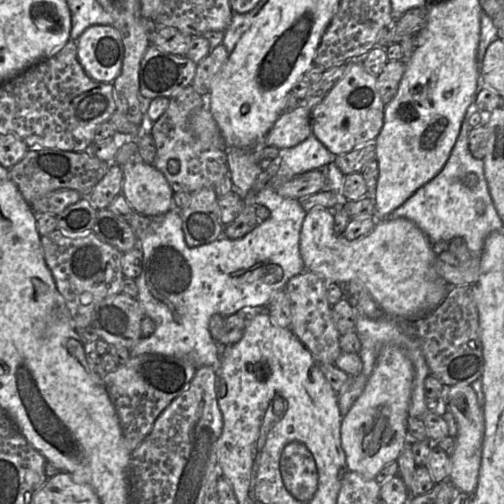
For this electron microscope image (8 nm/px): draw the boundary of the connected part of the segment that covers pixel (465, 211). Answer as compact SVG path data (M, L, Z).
M468 120L463 121L459 136L451 151L451 154L442 170L429 182L416 190L401 206L391 212L385 219L406 218L412 221L429 239L431 243L438 241L451 241L455 237L461 237L470 243L469 250L472 251L472 241L475 241L474 225L479 220L475 209L478 200L483 201L483 210L489 212L489 207L495 208L491 199L488 185L484 175L483 159L475 158L468 147L468 134L473 129Z

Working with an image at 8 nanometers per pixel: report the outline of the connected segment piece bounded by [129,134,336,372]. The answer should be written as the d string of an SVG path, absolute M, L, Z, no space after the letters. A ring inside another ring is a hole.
M310 134L304 141L297 144L296 146L280 149L279 151L280 166L275 177L262 190L256 193L253 193L251 191L250 194L246 197L253 204L264 205L265 207L267 207L270 211L270 217L266 220L260 221L252 231L250 231L248 234L246 234L245 236L239 239L231 240L225 236L222 236L219 239L210 242L208 244L203 244L196 247L189 247L186 244L184 238L182 221L180 218L179 211L177 209L173 208L163 216L148 216L148 217L161 217L161 220L160 220L160 225L152 233L148 234L147 236L145 236L145 238L140 240L138 244L138 247L141 249L143 253L143 262L142 262L142 272L135 279L135 281L138 287L137 300L141 305L144 315L150 317L155 322L155 331L150 336L146 338L141 338L138 341L138 343L129 351L130 357L138 356L146 353L173 356L190 361L196 367L196 369L202 366L210 366L216 372L216 370L218 370L219 368L220 360L219 360L217 343L212 339L211 334L209 332L210 318L214 314L220 314L226 317L231 314L237 313L239 311L244 311L248 315L248 317L254 316L262 312L267 312L266 304L268 303L268 300L270 299L271 295L274 292L285 290L285 286L289 281L289 279L305 271L305 266L299 251L299 238L300 238L301 226L307 212L302 208L298 199L286 198L279 195L276 191L276 185L280 182L291 180L295 176L311 170L318 170L318 169L324 170L329 163L333 162L335 156L336 155L329 152L328 149L313 134Z

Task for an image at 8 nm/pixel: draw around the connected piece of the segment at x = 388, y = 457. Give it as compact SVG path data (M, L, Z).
M393 344L382 346L362 393L341 419L340 440L348 471L375 480L384 466L397 460L409 439L407 418L413 380L412 362L402 350Z

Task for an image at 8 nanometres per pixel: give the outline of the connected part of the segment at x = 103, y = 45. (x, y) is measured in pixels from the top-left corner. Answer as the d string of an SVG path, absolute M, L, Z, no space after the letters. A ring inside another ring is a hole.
M93 25L76 40L78 61L86 74L100 83L113 83L121 72L124 46L120 32L112 25Z

